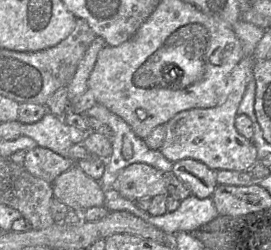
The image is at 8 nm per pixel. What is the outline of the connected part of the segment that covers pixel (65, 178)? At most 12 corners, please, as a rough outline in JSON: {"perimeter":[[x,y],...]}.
{"perimeter":[[75,164],[53,197],[77,212],[104,206],[100,183]]}

